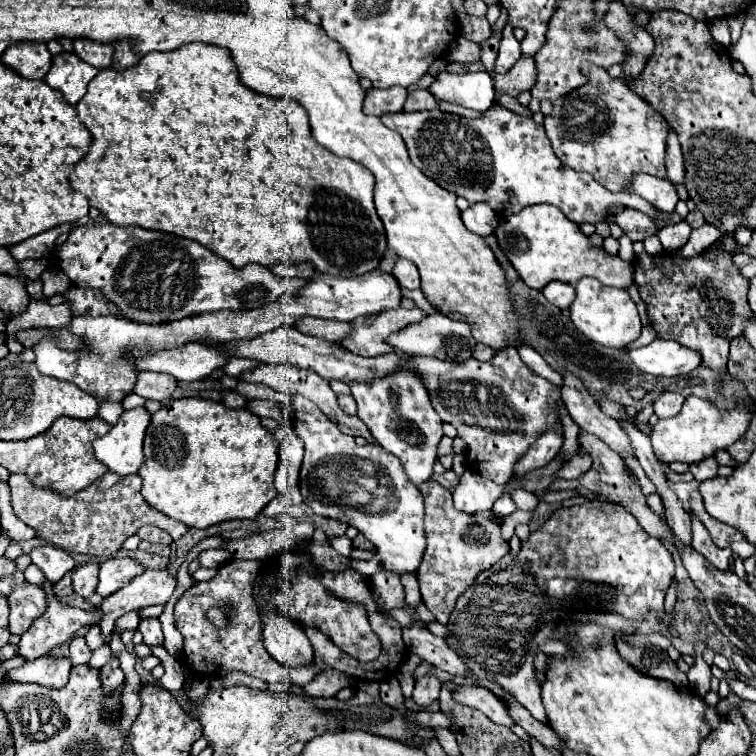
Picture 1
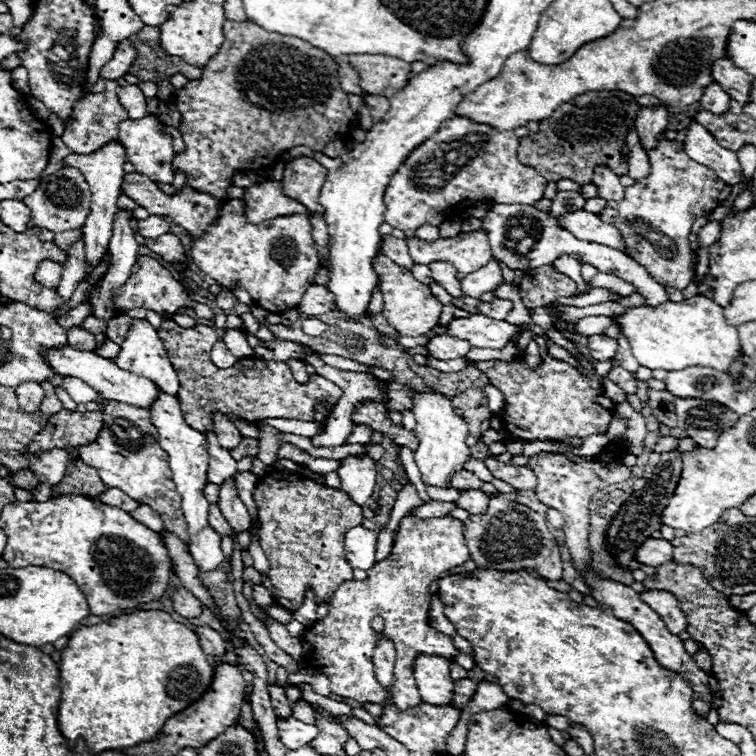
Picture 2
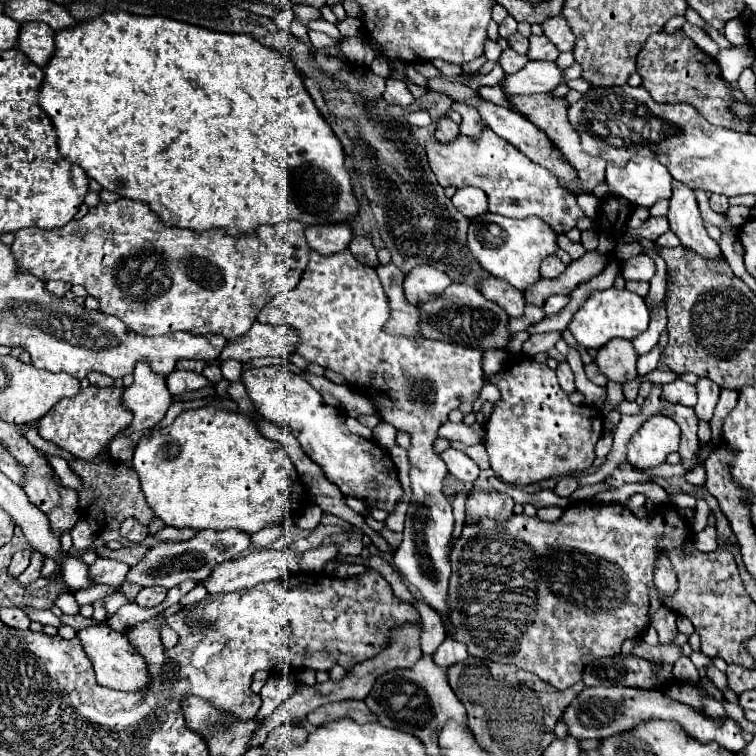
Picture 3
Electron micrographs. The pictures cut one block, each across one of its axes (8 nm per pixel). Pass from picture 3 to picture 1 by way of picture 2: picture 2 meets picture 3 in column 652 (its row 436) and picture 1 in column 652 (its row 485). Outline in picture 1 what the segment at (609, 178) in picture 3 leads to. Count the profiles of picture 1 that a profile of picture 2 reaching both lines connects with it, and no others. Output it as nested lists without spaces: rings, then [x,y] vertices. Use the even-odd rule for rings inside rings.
[[[634,174],[632,182],[624,188],[624,192],[644,198],[666,214],[672,214],[678,202],[674,184],[668,178],[656,178],[652,174]]]

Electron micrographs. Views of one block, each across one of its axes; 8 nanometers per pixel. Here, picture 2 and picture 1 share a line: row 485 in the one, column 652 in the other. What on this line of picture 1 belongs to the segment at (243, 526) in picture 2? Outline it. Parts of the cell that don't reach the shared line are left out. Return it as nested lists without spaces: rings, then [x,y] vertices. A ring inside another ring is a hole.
[[[622,208],[620,212],[616,212],[612,216],[614,216],[614,222],[624,230],[624,234],[634,242],[644,240],[644,238],[658,232],[652,218],[646,216],[644,212],[638,212],[638,210],[632,210],[632,208]]]

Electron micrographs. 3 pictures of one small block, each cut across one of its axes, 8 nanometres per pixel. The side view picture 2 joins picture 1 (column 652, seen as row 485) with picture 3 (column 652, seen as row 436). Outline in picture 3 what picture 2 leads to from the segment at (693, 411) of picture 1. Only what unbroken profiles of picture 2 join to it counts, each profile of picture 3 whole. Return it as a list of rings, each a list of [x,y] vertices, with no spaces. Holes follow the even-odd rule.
[[[668,416],[650,418],[628,444],[628,462],[634,468],[658,466],[680,444],[680,426]]]

